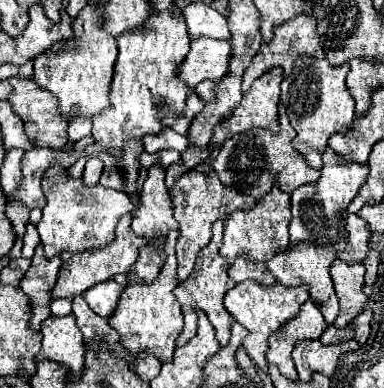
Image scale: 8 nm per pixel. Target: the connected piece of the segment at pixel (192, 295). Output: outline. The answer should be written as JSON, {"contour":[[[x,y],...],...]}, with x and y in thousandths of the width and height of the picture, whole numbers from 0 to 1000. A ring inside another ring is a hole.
{"contour":[[[583,557],[568,562],[557,577],[552,577],[552,619],[542,624],[542,634],[531,634],[521,649],[516,649],[516,665],[510,665],[510,680],[505,680],[505,696],[500,706],[458,742],[458,768],[464,778],[474,784],[474,804],[479,804],[479,851],[474,861],[464,866],[464,881],[458,892],[474,892],[474,881],[490,881],[495,866],[510,861],[510,804],[505,804],[505,789],[516,789],[521,799],[531,799],[547,820],[547,830],[557,835],[563,845],[563,871],[573,881],[573,892],[583,892],[583,881],[594,881],[599,871],[599,840],[604,840],[604,814],[594,809],[594,799],[583,794],[578,773],[583,773],[583,758],[615,737],[609,722],[599,722],[594,711],[594,691],[589,691],[589,665],[573,660],[573,634],[578,634],[578,588],[583,588]]]}

